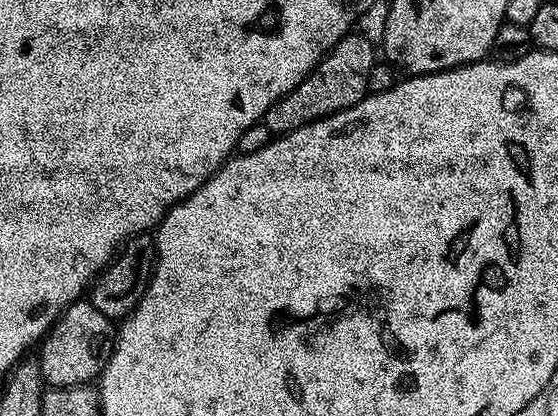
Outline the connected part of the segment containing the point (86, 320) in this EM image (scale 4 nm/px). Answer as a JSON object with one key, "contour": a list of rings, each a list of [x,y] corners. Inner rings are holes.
{"contour":[[[83,298],[69,304],[50,331],[42,337],[37,349],[36,359],[43,381],[50,388],[74,388],[78,384],[97,381],[114,350],[115,339],[115,325],[107,316],[100,314],[100,310],[92,307],[89,299]]]}

